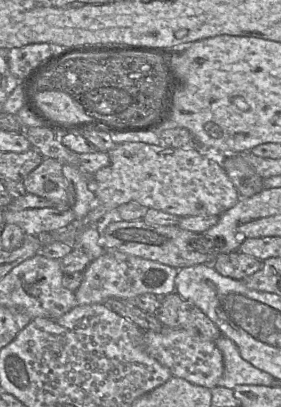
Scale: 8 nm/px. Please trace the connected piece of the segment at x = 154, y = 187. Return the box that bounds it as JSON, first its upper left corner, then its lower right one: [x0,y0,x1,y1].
[38,142,240,247]

